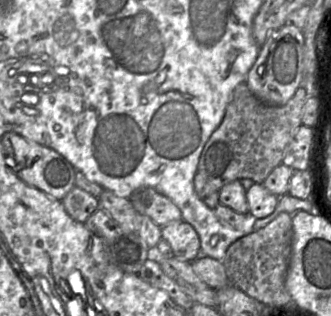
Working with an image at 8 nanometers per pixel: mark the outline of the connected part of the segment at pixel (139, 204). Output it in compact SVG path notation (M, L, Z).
M151 187L134 190L128 199L138 214L149 217L160 227L182 220L180 209L169 198Z

